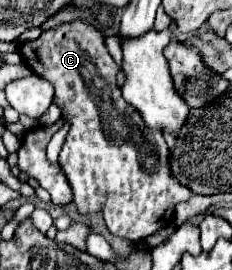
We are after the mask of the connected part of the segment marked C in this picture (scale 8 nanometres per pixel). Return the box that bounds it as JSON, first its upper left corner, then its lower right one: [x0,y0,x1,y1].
[19,21,193,241]

